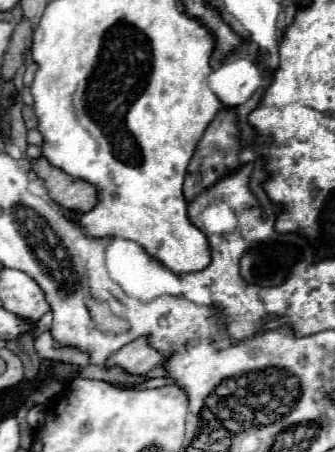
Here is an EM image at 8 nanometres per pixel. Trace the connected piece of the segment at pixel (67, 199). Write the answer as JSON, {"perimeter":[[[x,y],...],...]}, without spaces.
{"perimeter":[[[46,158],[32,160],[32,170],[46,182],[50,198],[60,206],[74,212],[88,212],[98,204],[96,186],[80,178],[72,178],[64,170],[52,166]]]}

